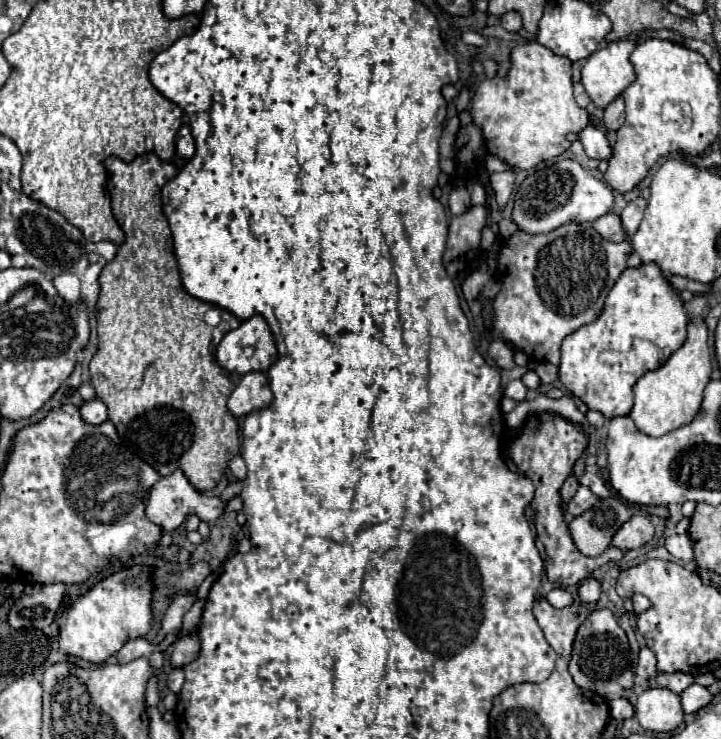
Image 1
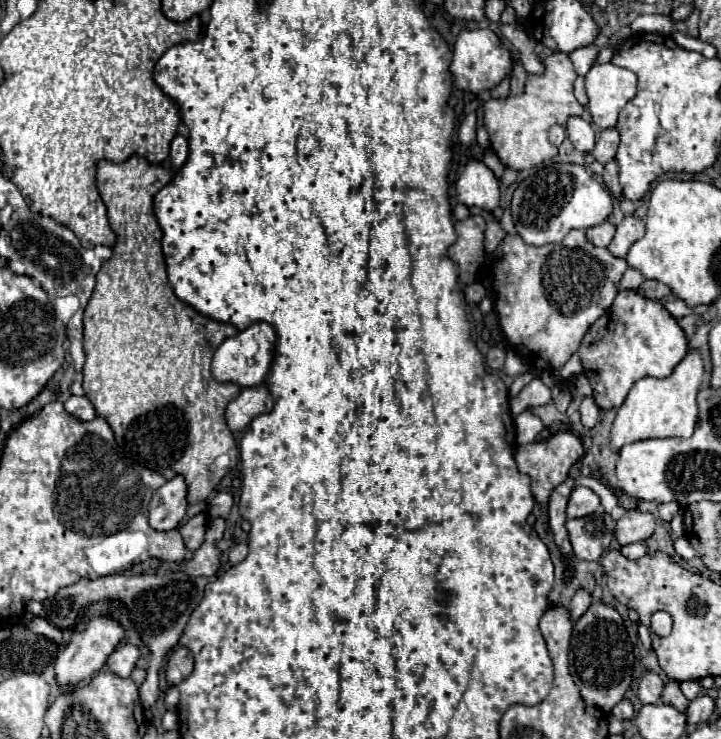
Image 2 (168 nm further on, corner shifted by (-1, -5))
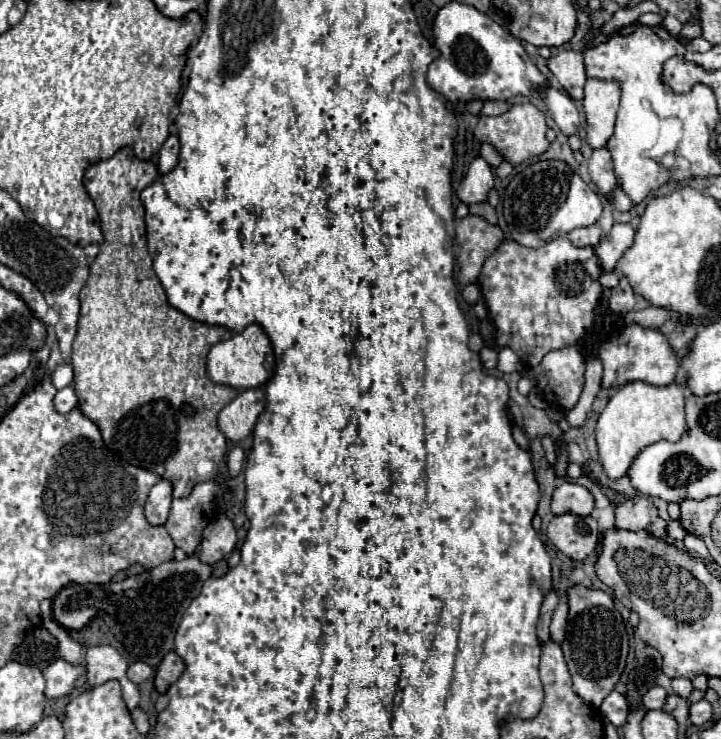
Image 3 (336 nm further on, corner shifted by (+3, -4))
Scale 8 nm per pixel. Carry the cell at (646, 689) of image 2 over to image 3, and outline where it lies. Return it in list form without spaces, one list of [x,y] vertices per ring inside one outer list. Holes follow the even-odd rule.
[[[652,686],[644,696],[644,708],[646,710],[662,710],[666,702],[666,690],[662,686]]]

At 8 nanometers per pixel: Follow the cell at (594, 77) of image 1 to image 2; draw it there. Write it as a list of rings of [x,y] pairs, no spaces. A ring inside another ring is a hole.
[[[602,63],[602,65],[594,65],[588,75],[586,75],[586,93],[588,93],[588,109],[592,113],[592,121],[600,127],[614,127],[618,121],[618,113],[620,109],[636,95],[636,75],[628,69],[622,69],[614,63]]]

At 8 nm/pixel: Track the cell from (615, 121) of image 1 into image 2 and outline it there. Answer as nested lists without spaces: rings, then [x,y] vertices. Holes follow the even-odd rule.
[[[608,127],[600,133],[600,139],[596,143],[596,149],[592,151],[594,159],[600,161],[602,165],[610,159],[614,159],[616,151],[618,151],[618,143],[620,143],[620,133],[616,127]]]

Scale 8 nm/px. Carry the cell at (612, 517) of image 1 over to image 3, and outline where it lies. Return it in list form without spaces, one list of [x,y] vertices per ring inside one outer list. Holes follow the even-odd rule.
[[[562,514],[548,524],[548,540],[574,562],[586,560],[600,540],[598,524],[592,516]]]

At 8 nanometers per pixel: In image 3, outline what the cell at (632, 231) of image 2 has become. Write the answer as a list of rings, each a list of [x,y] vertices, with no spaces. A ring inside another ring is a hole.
[[[614,224],[610,234],[594,248],[604,272],[614,272],[622,254],[632,246],[634,230],[630,224]]]

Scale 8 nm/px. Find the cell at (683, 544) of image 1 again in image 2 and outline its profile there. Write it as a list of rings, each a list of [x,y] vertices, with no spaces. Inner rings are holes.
[[[686,537],[676,539],[676,541],[674,541],[674,549],[676,549],[676,553],[678,553],[682,559],[692,559],[692,557],[694,557],[694,549],[692,549],[692,545],[688,543]]]

